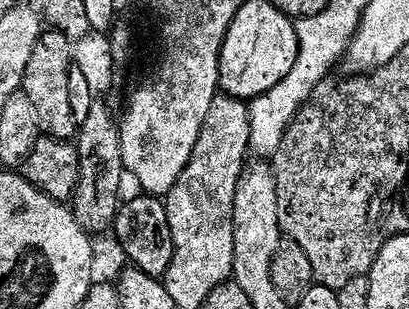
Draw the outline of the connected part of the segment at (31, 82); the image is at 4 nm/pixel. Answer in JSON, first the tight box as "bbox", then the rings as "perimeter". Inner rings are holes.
{"bbox":[21,29,78,142],"perimeter":[[[47,29],[39,36],[32,49],[24,72],[21,93],[32,100],[36,108],[38,129],[47,138],[58,138],[62,142],[71,141],[78,133],[76,116],[72,116],[72,104],[68,97],[68,76],[72,69],[72,43],[58,30]]]}

